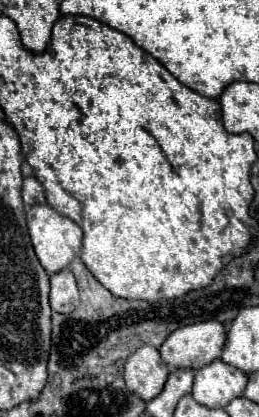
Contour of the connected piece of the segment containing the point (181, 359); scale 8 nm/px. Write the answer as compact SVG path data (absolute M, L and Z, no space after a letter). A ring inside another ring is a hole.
M204 321L176 329L160 347L160 355L168 367L174 369L202 369L220 359L226 341L224 325L218 321Z

